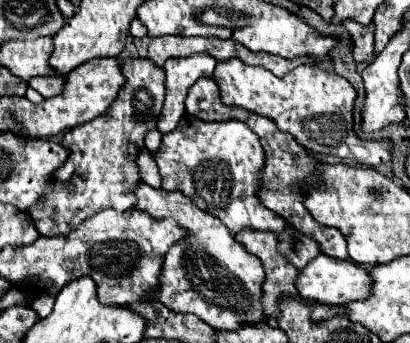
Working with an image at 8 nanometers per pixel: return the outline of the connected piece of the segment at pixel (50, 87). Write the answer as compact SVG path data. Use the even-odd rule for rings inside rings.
M33 77L33 79L29 79L29 87L39 91L44 98L50 98L62 92L63 79L59 79L59 77Z

